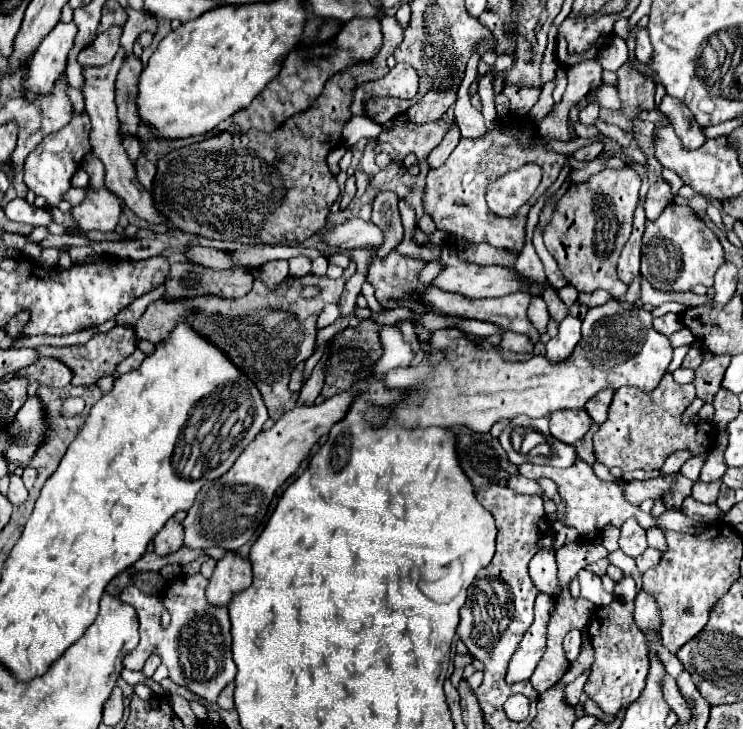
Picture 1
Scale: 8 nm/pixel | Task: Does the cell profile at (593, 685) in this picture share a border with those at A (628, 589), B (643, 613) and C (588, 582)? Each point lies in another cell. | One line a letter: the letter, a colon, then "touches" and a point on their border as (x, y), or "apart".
A: touches (623, 601)
B: touches (634, 618)
C: touches (605, 604)

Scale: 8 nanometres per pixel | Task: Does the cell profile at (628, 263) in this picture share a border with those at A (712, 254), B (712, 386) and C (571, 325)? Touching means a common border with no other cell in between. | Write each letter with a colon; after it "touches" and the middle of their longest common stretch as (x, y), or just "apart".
A: touches (641, 246)
B: apart
C: apart

